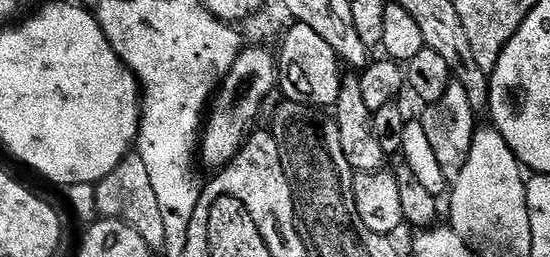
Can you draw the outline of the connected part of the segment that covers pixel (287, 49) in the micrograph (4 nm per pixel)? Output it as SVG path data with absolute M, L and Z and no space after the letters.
M296 22L290 25L280 44L279 92L282 92L282 97L284 97L285 100L294 100L300 104L307 104L310 108L320 108L322 110L332 109L339 98L343 77L343 64L342 61L338 59L335 50L333 50L323 38L315 34L315 31L311 30L309 26Z

